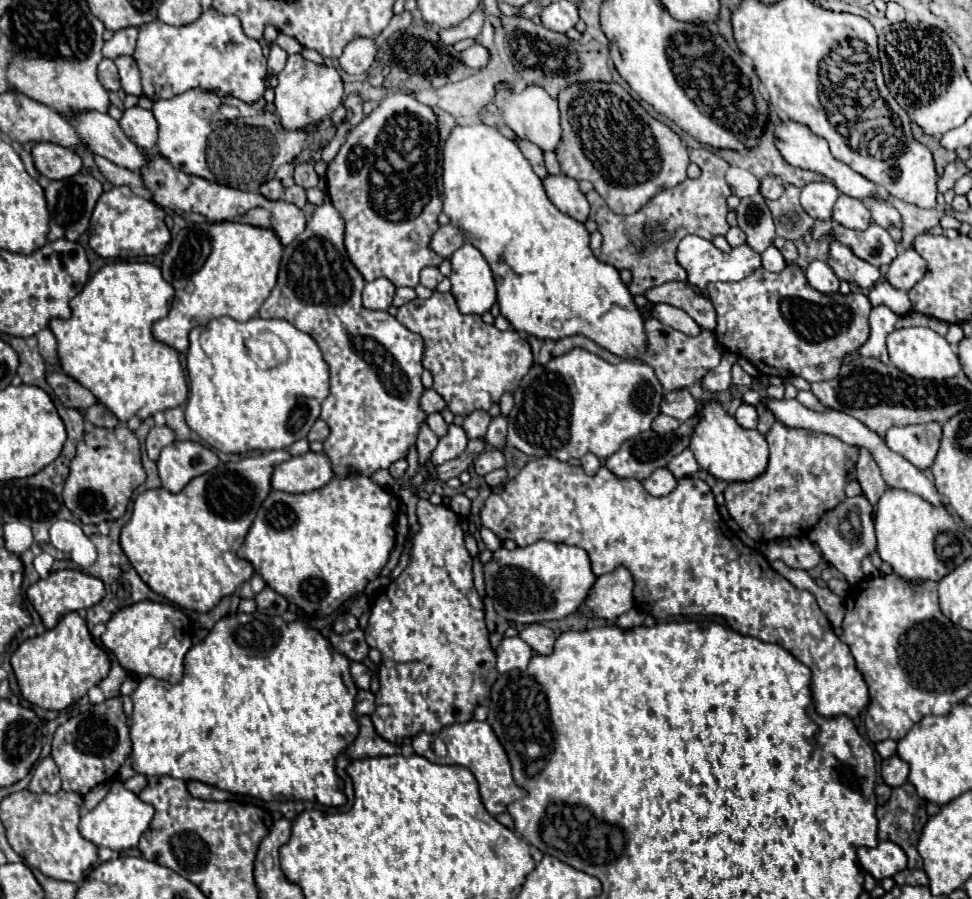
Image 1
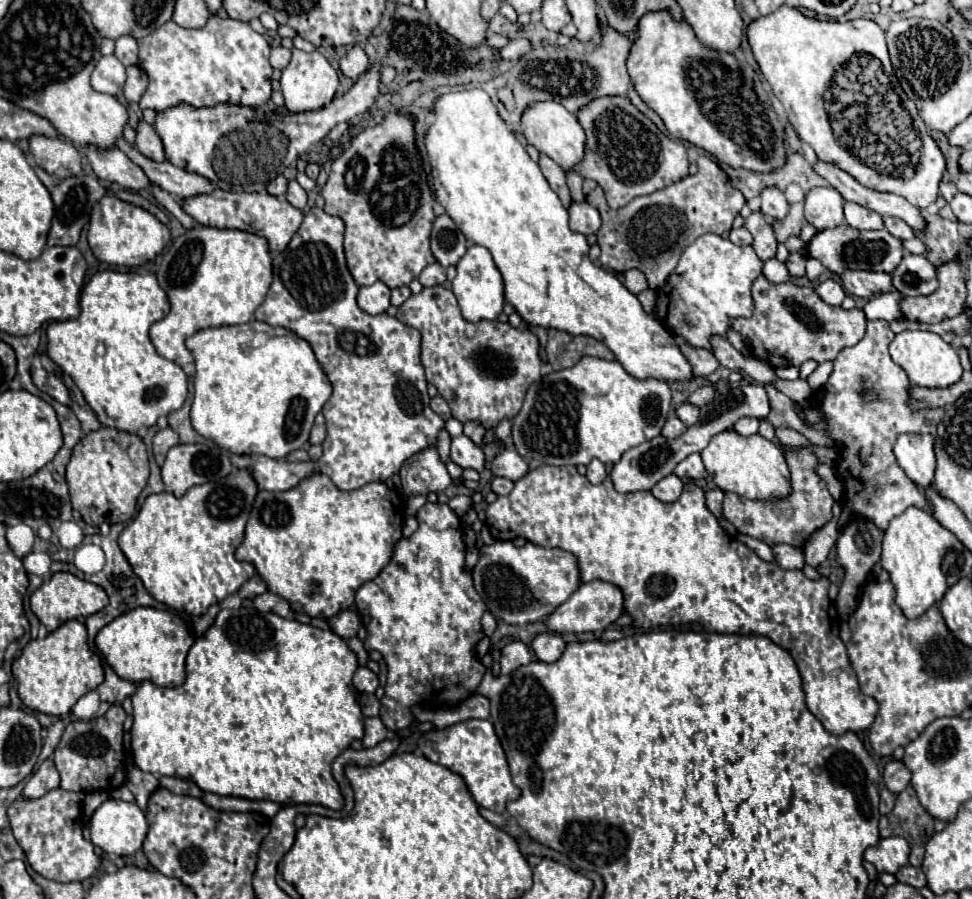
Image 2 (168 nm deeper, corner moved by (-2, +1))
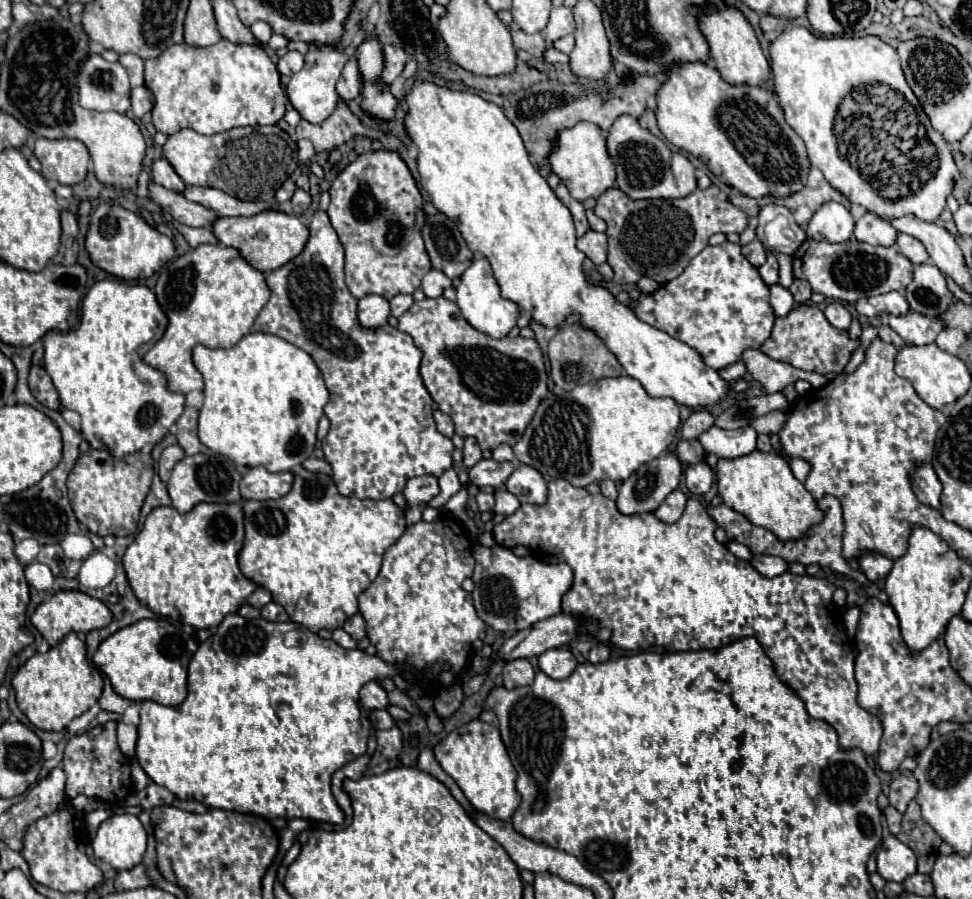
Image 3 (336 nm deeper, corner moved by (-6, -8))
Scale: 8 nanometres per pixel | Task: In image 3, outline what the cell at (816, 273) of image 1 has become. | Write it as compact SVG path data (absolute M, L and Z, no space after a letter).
M840 302L828 304L828 308L824 310L824 316L826 316L826 320L828 320L834 328L838 328L838 330L848 330L848 328L850 328L852 316L850 316L850 312L844 308L844 304L840 304Z

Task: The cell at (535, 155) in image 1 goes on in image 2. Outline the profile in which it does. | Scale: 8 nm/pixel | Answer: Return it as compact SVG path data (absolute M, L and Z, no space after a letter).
M540 153L538 165L540 165L540 171L544 173L546 181L550 183L552 191L560 197L560 201L564 203L564 207L568 207L572 199L570 199L570 191L568 191L568 187L566 187L566 179L564 179L562 167L560 167L556 161L550 161L550 157L546 157L544 153Z

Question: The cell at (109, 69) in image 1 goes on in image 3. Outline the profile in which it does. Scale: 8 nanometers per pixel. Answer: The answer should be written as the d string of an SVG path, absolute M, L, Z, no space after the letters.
M90 54L86 62L82 62L78 70L78 94L80 94L80 106L86 110L98 110L98 112L120 112L126 114L130 108L130 82L126 70L120 66L120 62L108 62L98 54Z

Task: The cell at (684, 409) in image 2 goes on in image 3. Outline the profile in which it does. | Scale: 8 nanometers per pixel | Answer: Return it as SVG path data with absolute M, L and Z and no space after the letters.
M712 426L698 440L708 454L716 454L718 458L738 458L756 450L756 430L746 426L738 430L722 430Z

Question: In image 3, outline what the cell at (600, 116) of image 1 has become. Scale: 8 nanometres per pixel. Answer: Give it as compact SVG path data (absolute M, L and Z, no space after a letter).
M620 116L608 132L608 154L616 164L616 184L630 198L684 198L696 190L696 174L692 162L674 154L660 138L638 124L634 116Z

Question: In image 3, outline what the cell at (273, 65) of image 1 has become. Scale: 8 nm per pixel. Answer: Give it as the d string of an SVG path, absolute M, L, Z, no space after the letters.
M286 52L280 60L278 60L278 72L292 76L298 70L302 70L304 66L304 56L300 52Z

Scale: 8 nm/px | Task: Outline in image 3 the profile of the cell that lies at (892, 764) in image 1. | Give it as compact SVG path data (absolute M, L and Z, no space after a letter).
M898 776L892 784L890 784L890 806L894 806L900 814L906 812L906 806L910 800L914 800L918 794L918 782L914 778L908 776Z

